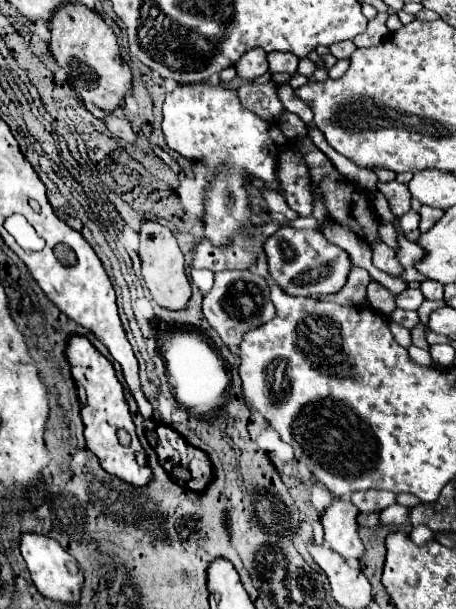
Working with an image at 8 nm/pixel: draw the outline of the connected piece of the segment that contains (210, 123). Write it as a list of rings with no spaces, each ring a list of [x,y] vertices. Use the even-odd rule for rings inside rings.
[[[200,82],[178,86],[172,94],[166,94],[162,132],[166,144],[178,154],[192,160],[206,160],[210,174],[204,196],[204,236],[216,246],[230,244],[232,234],[250,222],[248,194],[244,190],[246,180],[252,176],[264,182],[276,180],[276,152],[286,142],[278,124],[268,124],[242,108],[234,90]]]

